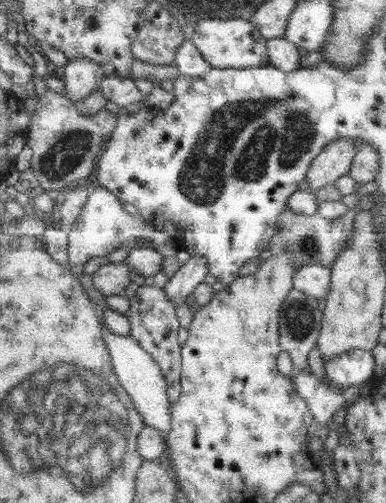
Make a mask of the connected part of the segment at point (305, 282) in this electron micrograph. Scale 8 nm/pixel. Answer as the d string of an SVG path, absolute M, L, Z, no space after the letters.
M311 263L297 271L294 288L324 302L331 285L332 269L319 263Z

